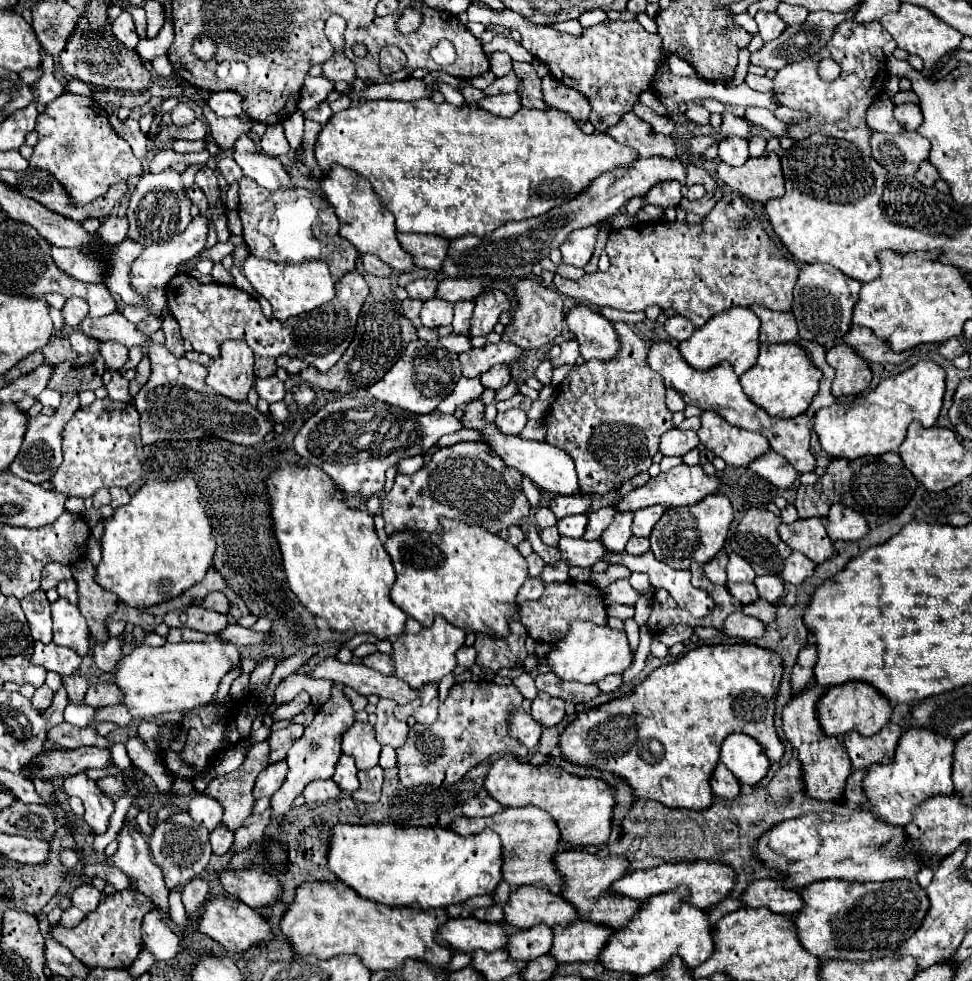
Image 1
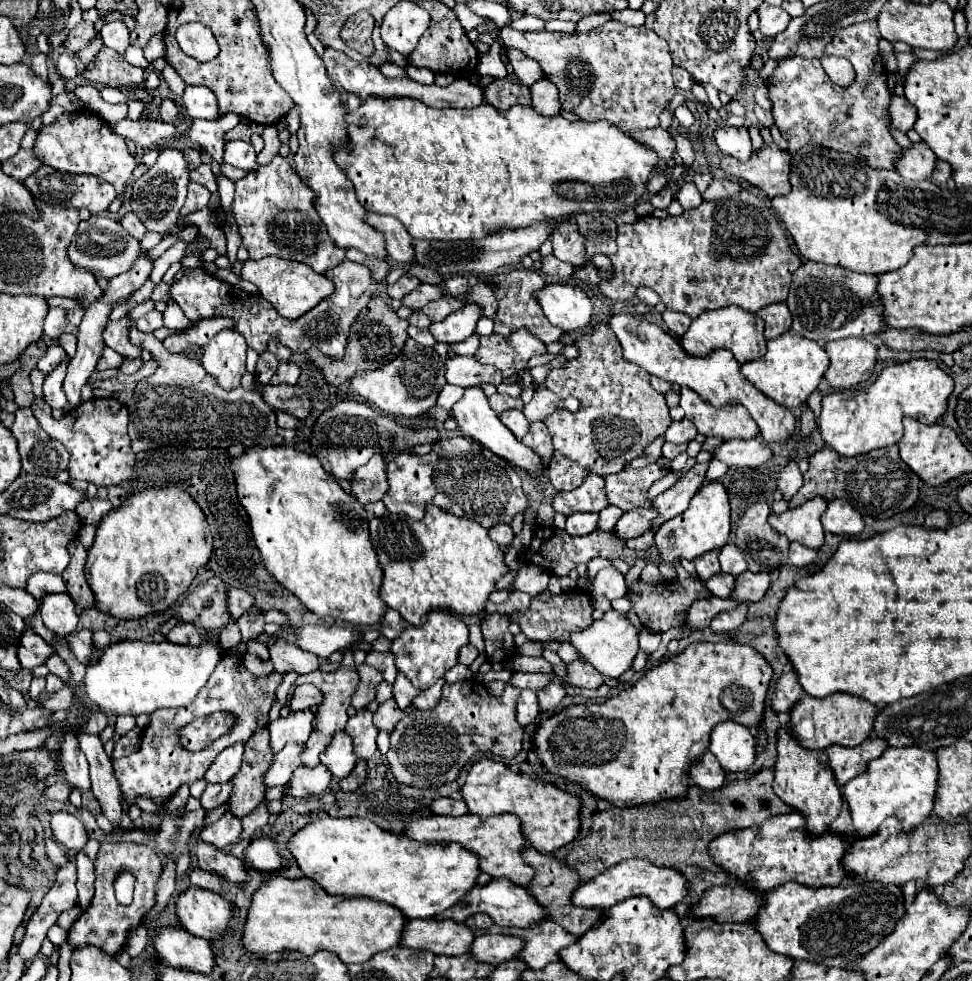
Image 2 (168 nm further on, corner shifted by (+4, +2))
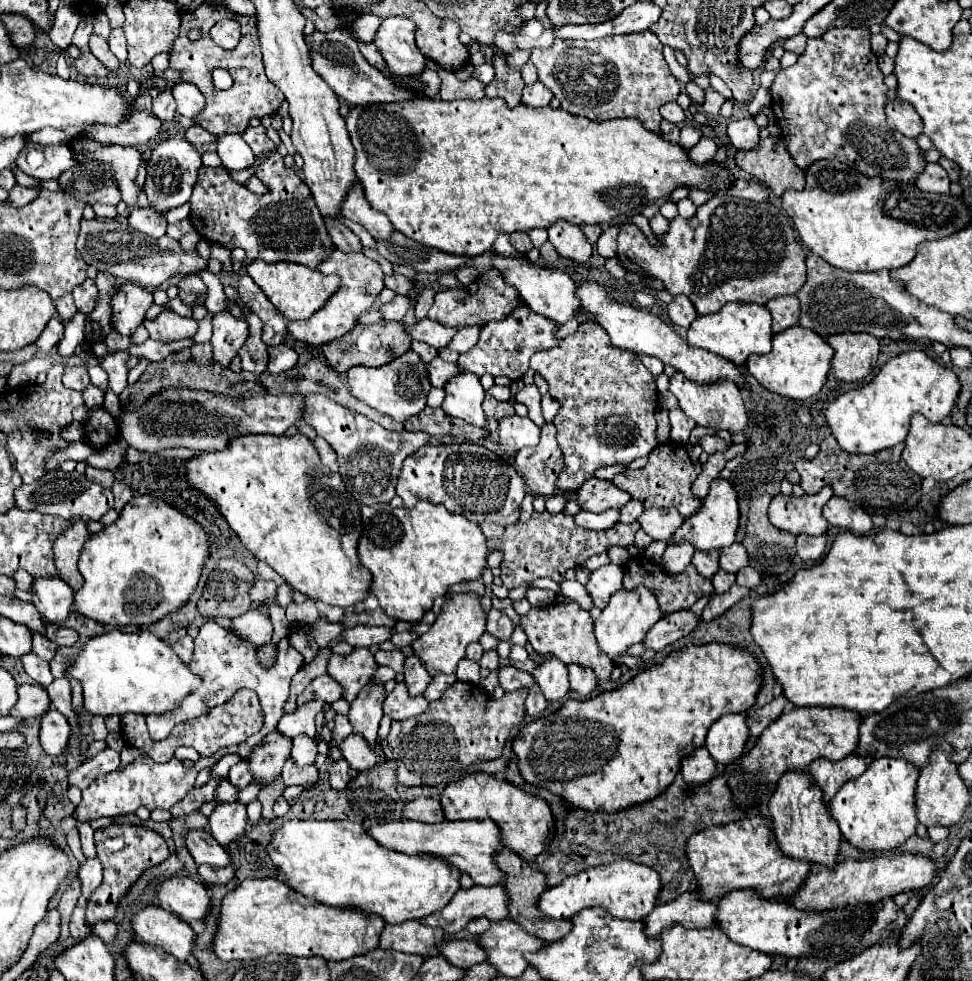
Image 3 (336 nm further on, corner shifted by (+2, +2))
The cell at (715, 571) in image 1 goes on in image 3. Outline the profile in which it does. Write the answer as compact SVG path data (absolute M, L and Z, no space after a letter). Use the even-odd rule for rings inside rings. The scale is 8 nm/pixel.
M696 550L694 556L692 556L692 564L696 566L696 570L698 570L700 576L712 578L712 576L720 570L720 566L718 566L718 556L720 556L718 550L706 550L706 552Z

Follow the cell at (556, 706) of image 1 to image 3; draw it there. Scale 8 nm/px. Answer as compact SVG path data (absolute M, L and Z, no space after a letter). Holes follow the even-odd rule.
M550 658L542 666L538 666L534 670L534 678L536 678L536 682L548 702L564 698L566 692L570 690L568 668L566 668L566 664L562 664L556 658Z

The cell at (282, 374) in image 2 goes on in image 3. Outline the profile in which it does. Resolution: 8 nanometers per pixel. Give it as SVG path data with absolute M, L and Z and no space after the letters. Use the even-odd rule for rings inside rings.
M278 344L278 346L268 346L268 354L270 354L270 362L268 362L268 372L272 374L280 374L292 366L296 366L296 352L292 348L288 348L286 344Z

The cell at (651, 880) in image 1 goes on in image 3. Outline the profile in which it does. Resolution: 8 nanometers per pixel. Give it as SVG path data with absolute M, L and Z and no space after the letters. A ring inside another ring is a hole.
M618 860L604 866L586 868L574 876L566 876L560 884L542 892L542 896L538 898L538 910L550 918L570 918L570 914L578 914L584 908L602 906L610 916L642 920L656 906L658 890L658 872L654 874L652 868L630 860Z

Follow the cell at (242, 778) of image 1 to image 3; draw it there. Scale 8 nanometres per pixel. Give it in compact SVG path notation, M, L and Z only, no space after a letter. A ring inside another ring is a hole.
M276 730L270 732L252 750L252 756L248 760L248 764L254 772L254 778L262 780L262 784L274 782L280 776L286 758L290 756L290 746L292 746L290 738L286 738L284 734L278 734Z

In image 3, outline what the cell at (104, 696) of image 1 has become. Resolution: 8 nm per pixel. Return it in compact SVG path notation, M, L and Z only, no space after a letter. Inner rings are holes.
M20 684L18 686L18 702L10 708L10 716L14 718L40 718L50 708L50 700L46 688L36 684Z

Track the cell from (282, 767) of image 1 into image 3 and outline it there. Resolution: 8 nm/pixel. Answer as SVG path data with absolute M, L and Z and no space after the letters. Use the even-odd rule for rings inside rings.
M298 734L294 738L294 746L292 746L292 758L296 760L296 766L308 766L314 764L314 758L318 754L318 742L306 734Z

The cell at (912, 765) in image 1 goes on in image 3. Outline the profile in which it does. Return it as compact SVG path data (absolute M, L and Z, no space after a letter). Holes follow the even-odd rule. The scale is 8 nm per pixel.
M880 758L874 760L860 778L846 782L828 802L828 812L838 822L842 838L862 852L882 852L902 846L906 838L916 834L914 786L918 774L918 768L902 758Z

